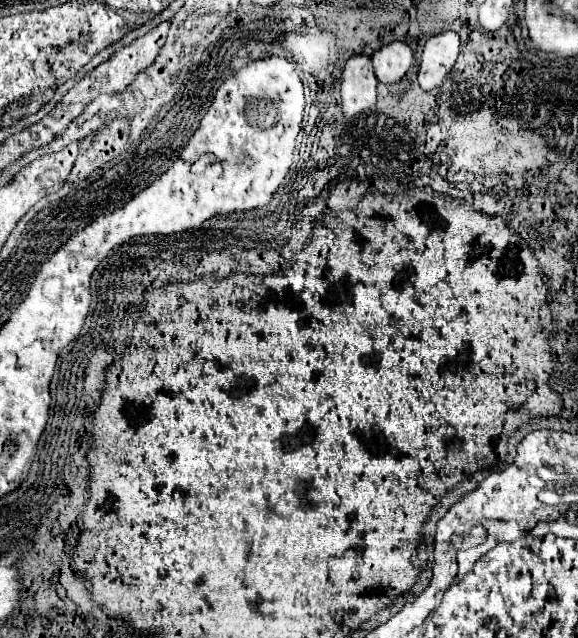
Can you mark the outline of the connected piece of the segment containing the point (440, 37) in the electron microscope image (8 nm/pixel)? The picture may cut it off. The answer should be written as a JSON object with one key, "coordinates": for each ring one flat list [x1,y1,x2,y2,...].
{"coordinates":[[442,32,424,44,420,70,418,70,418,84,422,90,432,90,442,86,446,74,456,64,460,54,460,38,456,32]]}

